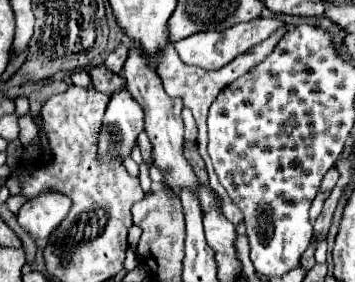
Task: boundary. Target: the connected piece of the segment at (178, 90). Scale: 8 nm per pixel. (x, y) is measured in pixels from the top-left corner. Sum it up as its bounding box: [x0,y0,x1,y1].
[156,24,288,224]

